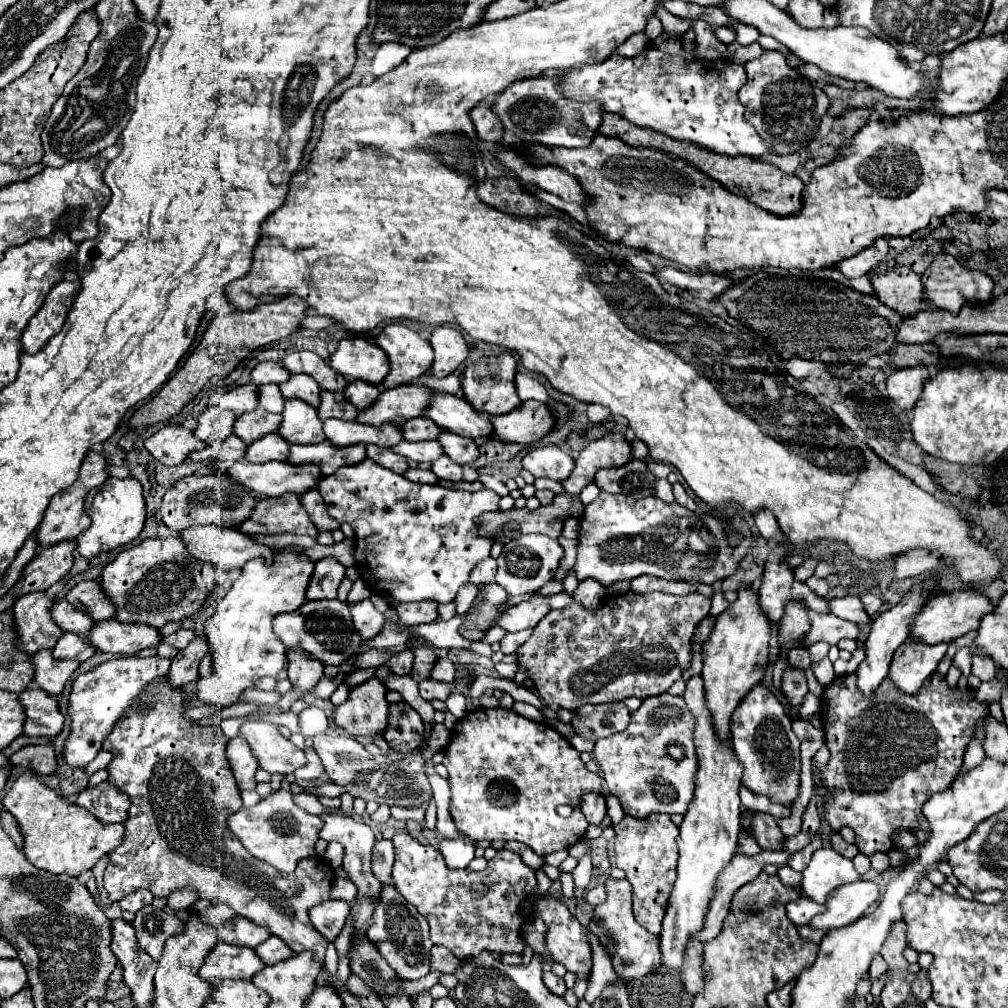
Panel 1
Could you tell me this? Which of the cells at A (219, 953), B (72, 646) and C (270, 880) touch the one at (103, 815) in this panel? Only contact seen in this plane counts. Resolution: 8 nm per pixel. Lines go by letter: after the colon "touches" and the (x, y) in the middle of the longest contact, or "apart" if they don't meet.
A: apart
B: apart
C: touches (125, 794)

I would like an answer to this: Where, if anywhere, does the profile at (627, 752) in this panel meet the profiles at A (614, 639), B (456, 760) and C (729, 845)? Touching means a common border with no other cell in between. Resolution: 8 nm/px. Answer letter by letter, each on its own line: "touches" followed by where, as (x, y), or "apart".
A: touches (655, 694)
B: touches (603, 782)
C: touches (695, 750)

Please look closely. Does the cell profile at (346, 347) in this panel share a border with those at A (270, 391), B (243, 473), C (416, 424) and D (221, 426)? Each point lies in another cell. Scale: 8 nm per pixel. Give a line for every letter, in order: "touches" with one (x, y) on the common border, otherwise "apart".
A: apart
B: apart
C: apart
D: apart

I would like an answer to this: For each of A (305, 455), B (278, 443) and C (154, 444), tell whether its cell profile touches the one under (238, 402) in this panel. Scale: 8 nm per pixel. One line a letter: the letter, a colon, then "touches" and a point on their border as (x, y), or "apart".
A: apart
B: apart
C: apart

